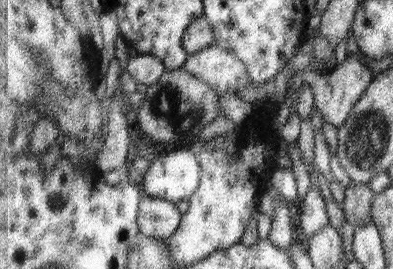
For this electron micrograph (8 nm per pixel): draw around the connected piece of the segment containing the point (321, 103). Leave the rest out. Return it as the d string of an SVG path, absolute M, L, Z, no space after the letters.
M363 53L358 57L349 55L346 62L336 66L332 72L326 74L308 70L298 71L298 74L294 73L296 78L300 78L302 82L310 86L314 96L315 108L322 113L325 122L336 128L341 127L351 117L351 112L377 76L362 62L363 57L365 57Z

